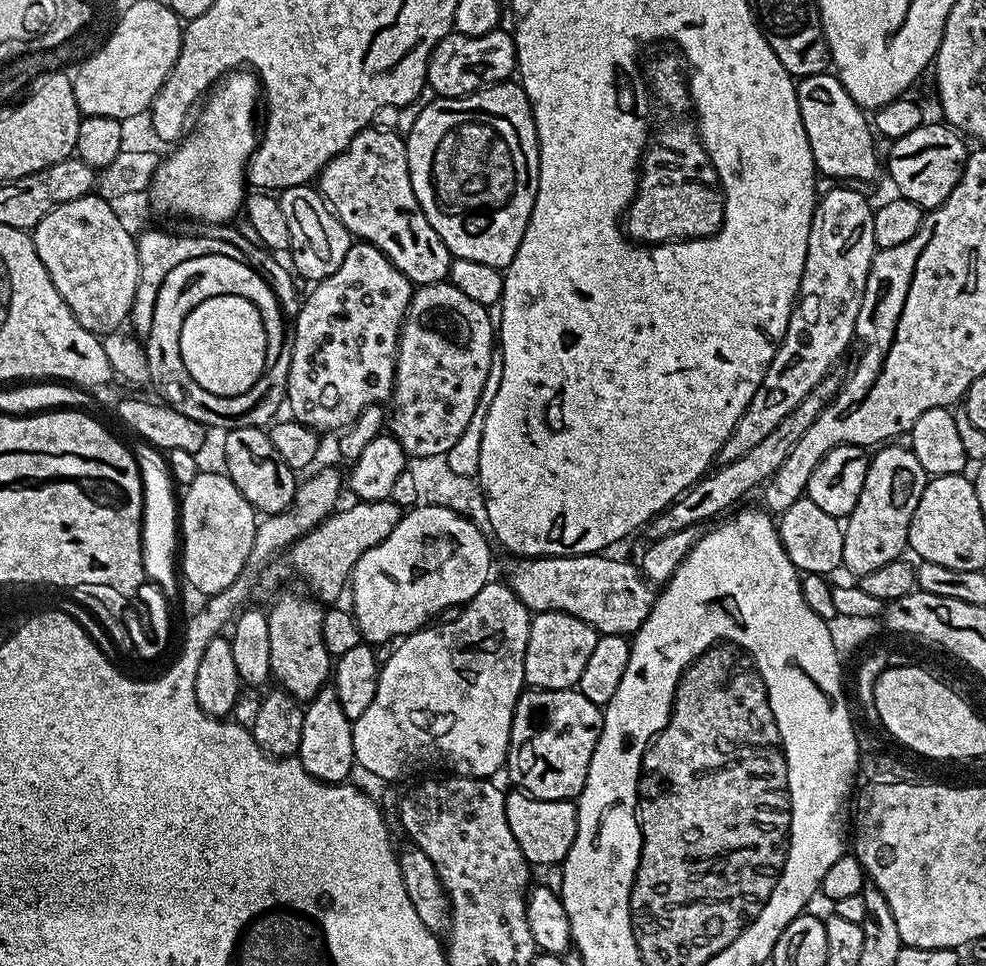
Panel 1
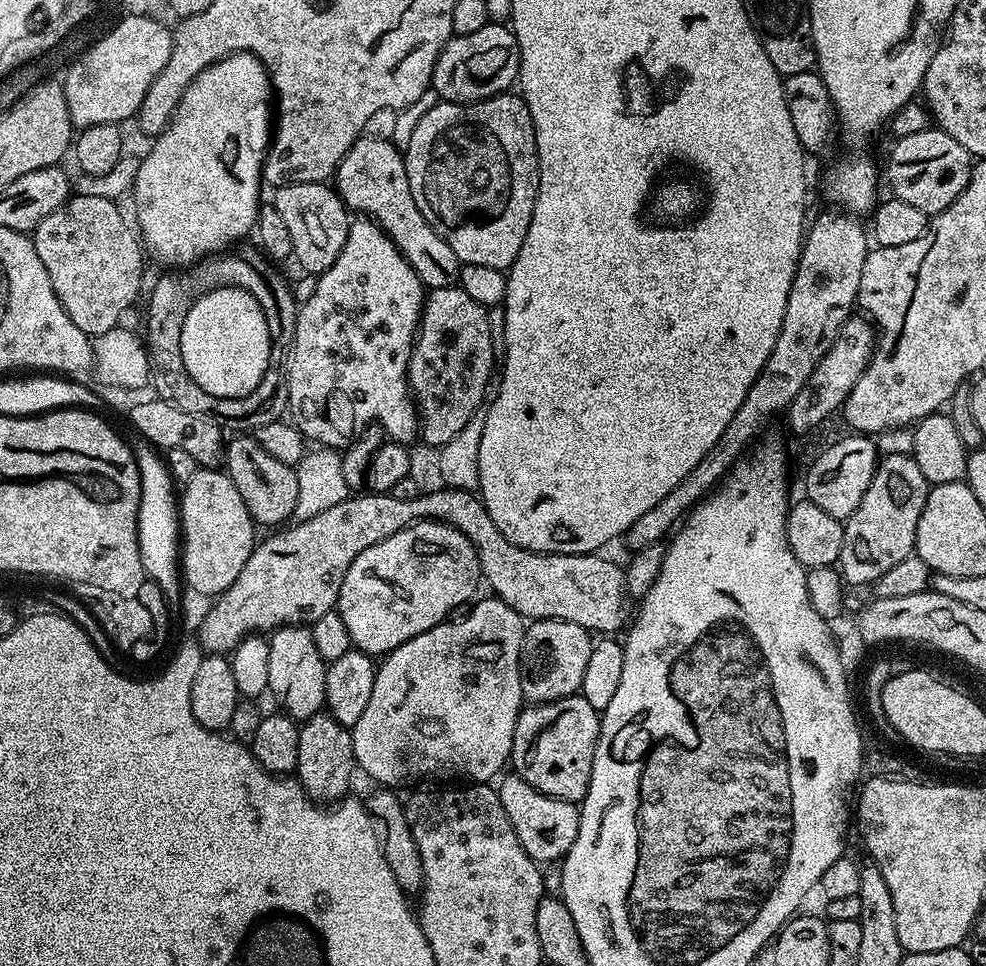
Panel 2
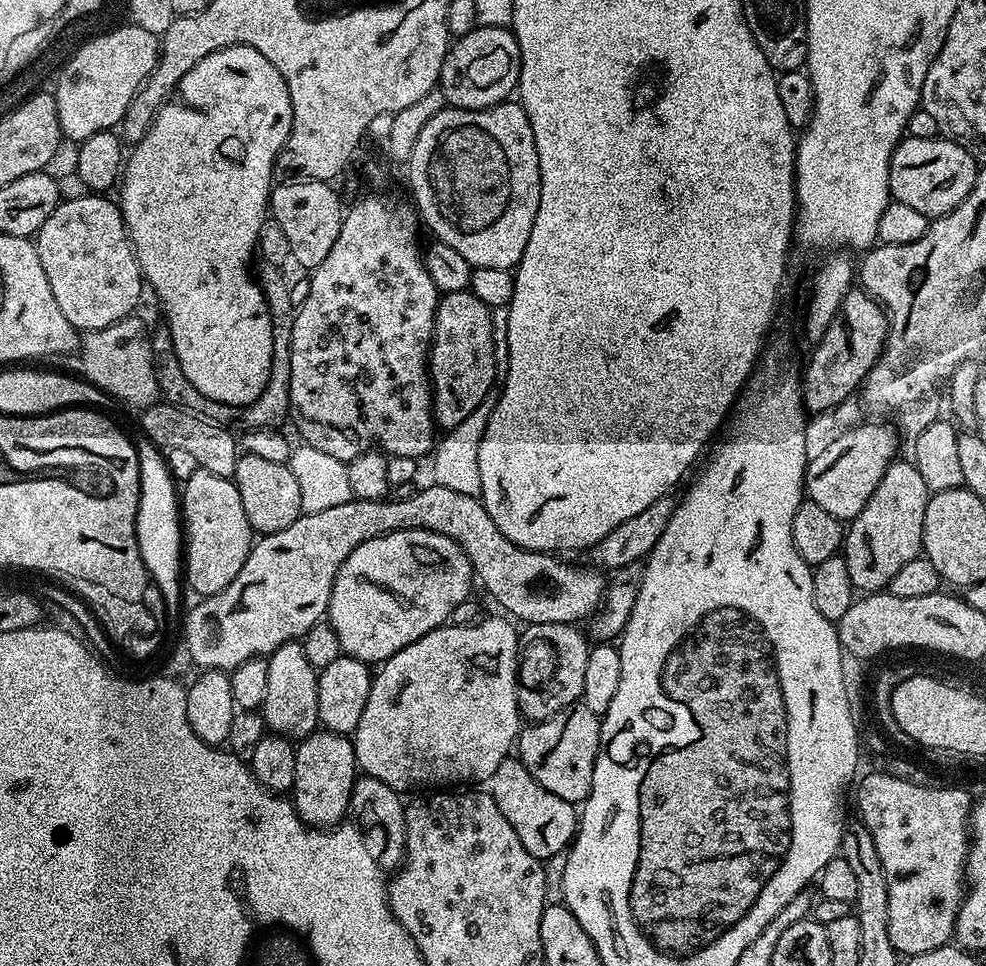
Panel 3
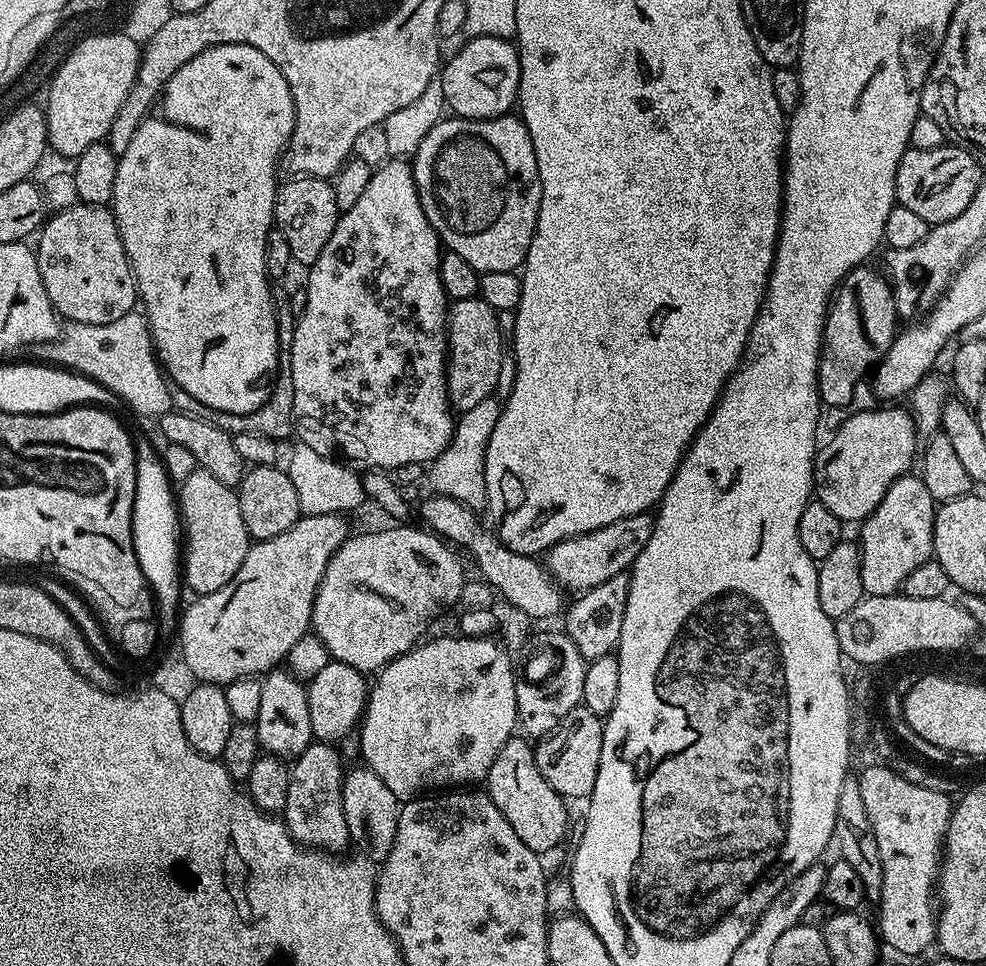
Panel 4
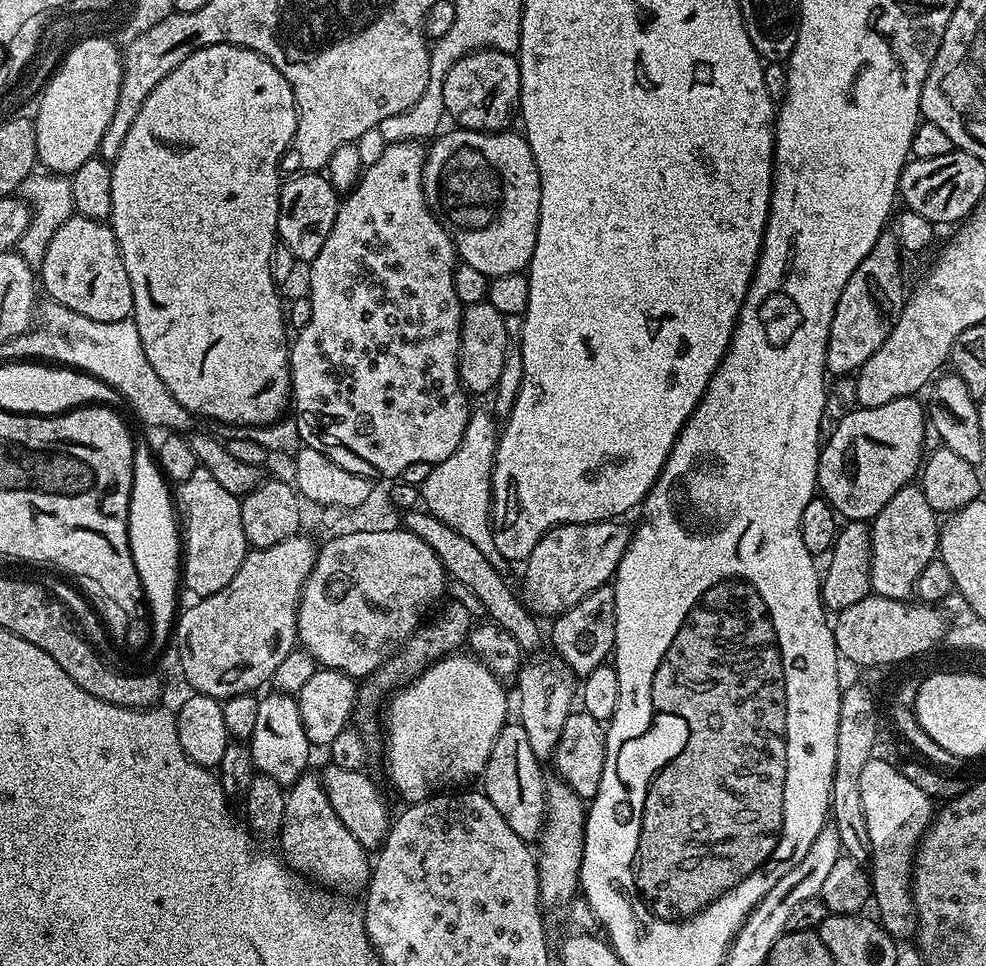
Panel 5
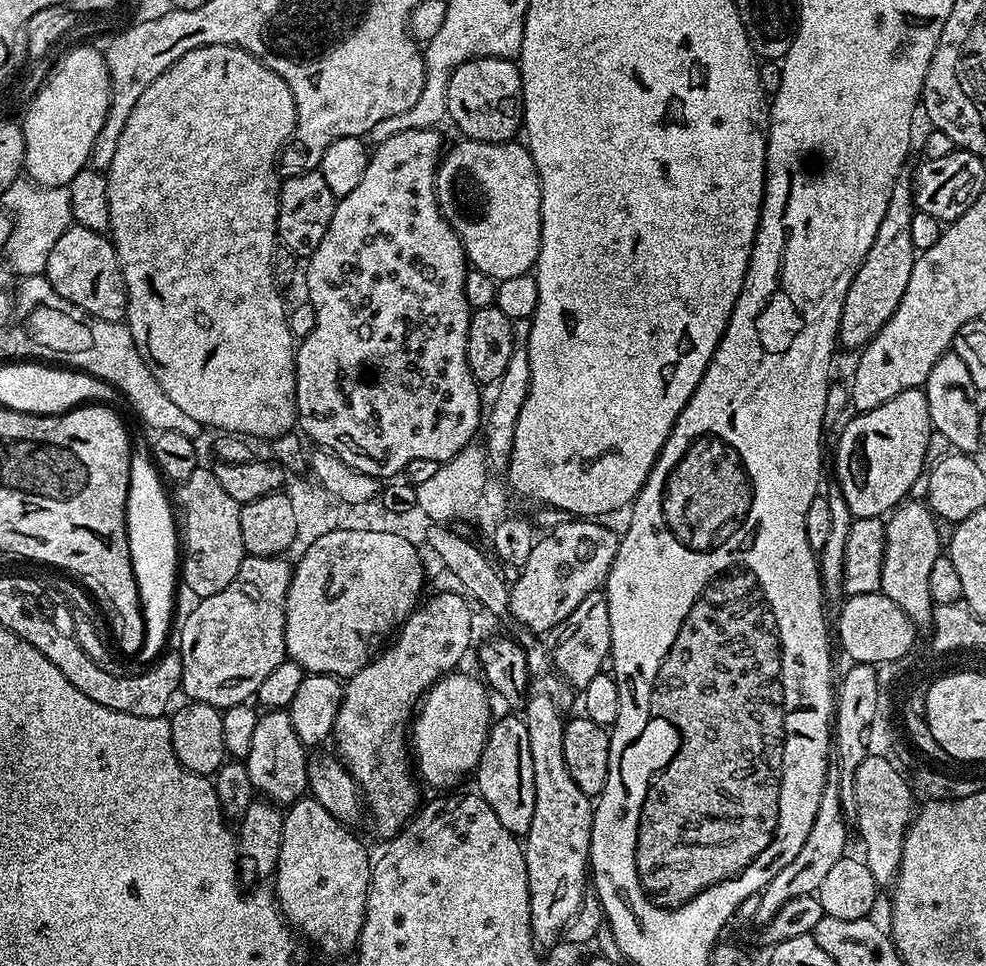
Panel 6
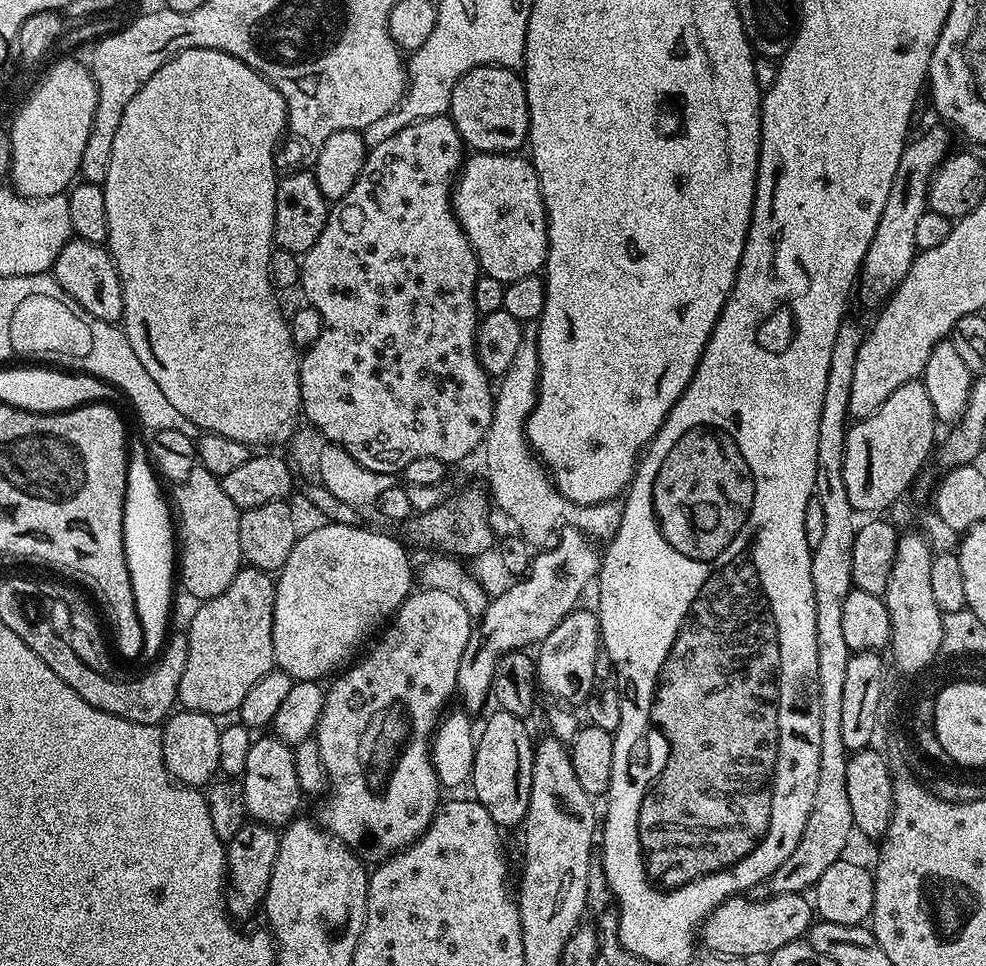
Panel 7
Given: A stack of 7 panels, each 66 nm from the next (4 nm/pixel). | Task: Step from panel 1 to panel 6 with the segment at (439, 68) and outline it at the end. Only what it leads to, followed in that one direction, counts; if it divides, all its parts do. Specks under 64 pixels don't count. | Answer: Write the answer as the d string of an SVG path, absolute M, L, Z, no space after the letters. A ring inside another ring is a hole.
M483 56L460 64L446 86L446 116L456 123L461 137L478 142L507 144L521 135L524 123L524 95L520 66L515 59Z

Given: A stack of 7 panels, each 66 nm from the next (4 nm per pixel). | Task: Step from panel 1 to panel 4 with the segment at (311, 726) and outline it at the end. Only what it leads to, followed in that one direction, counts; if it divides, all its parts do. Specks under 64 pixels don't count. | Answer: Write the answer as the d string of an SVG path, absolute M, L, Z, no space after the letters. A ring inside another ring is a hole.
M313 742L301 756L291 761L282 819L297 844L321 852L340 854L350 844L340 793L346 768L340 765L340 756L332 748L335 747L328 742Z

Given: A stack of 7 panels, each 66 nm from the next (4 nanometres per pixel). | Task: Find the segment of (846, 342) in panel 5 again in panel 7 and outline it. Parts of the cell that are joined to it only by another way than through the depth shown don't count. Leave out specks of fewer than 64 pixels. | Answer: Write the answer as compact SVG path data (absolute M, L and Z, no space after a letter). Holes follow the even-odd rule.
M939 127L922 133L916 141L913 139L904 145L898 170L894 170L894 182L890 182L890 194L886 198L882 218L878 218L878 230L874 230L874 238L866 250L864 264L860 268L858 296L860 292L861 298L868 304L883 305L896 291L902 278L906 278L910 266L917 258L915 235L918 220L929 209L928 186L936 175L937 168L948 159L948 147L952 144L953 133L947 127Z

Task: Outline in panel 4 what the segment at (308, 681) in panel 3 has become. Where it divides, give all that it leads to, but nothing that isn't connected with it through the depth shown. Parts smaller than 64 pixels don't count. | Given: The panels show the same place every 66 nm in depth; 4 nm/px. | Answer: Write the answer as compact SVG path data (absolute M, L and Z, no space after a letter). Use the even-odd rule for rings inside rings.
M272 670L260 680L262 699L258 705L258 718L254 721L258 742L265 753L281 758L301 756L313 743L310 726L310 702L305 681L291 671Z

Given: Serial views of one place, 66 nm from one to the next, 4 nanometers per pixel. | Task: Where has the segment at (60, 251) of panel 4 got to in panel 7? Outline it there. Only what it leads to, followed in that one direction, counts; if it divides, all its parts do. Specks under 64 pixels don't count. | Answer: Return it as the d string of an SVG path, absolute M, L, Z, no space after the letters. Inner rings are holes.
M73 238L53 262L51 275L56 277L58 286L94 318L116 324L123 317L124 295L120 275L107 247Z

